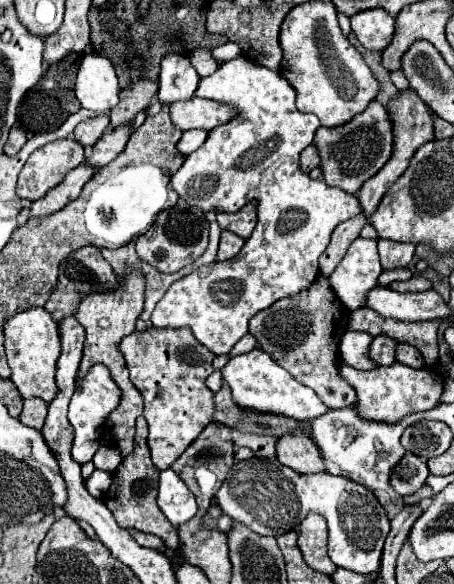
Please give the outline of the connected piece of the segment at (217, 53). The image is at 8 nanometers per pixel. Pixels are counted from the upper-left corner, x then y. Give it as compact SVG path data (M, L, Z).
M226 42L225 44L214 48L211 52L219 63L223 63L232 60L232 58L238 58L242 50L240 50L240 46L234 42Z

